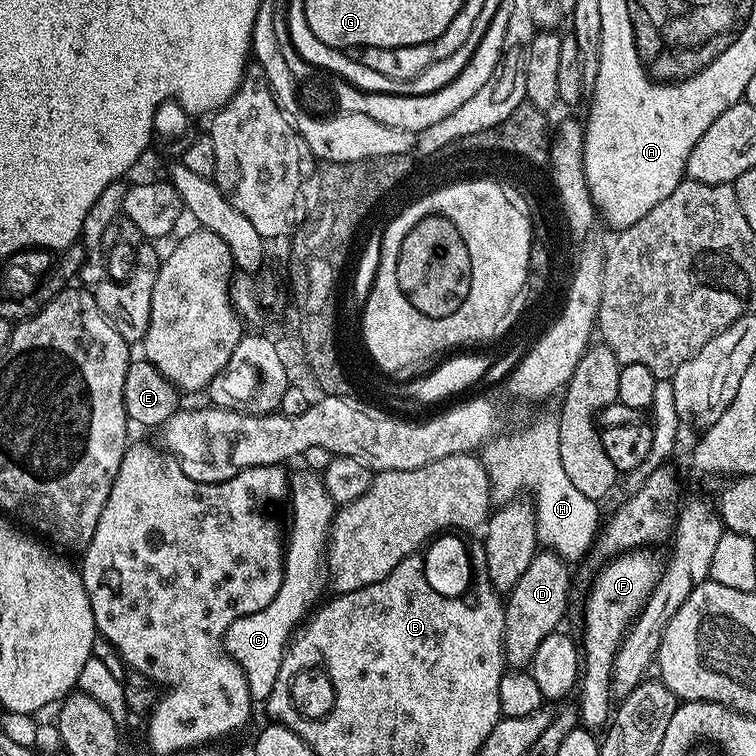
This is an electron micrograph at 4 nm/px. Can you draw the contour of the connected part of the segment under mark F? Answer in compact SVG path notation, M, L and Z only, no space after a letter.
M651 547L634 548L613 556L592 580L592 589L584 600L584 644L582 640L582 667L578 681L580 708L578 720L589 732L607 729L613 715L614 704L609 688L612 681L614 658L628 628L644 610L644 603L656 588L662 575L662 556Z

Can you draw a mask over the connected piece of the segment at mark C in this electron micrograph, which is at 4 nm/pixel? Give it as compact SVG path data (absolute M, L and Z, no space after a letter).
M293 471L290 476L292 529L289 527L286 532L282 586L278 594L274 594L274 602L270 602L270 606L238 618L224 635L224 651L246 674L248 689L256 702L266 702L270 698L270 690L274 690L274 682L278 682L278 666L282 666L282 658L298 625L321 599L320 591L326 588L328 534L338 505L326 494L324 481L317 473L299 471Z

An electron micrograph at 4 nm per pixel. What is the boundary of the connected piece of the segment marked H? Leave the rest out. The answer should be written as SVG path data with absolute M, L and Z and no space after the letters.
M555 415L540 416L533 424L525 426L521 432L516 432L513 436L499 435L496 439L484 445L482 449L482 459L484 469L490 478L492 487L492 498L496 502L507 502L515 500L527 488L532 488L530 493L534 501L536 510L536 538L545 549L551 550L557 556L562 557L565 562L580 559L587 548L593 547L594 541L602 527L602 515L600 516L601 505L597 501L586 498L586 494L570 483L570 478L566 475L566 470L562 470L562 458L558 454L558 426L559 419Z

